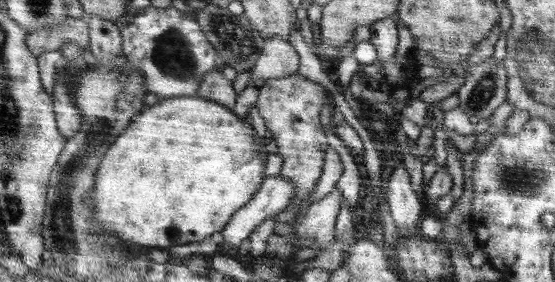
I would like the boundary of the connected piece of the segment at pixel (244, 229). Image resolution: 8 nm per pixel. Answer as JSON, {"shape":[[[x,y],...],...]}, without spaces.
{"shape":[[[281,175],[265,179],[261,189],[233,215],[221,231],[224,243],[238,246],[258,225],[283,212],[289,206],[294,193],[293,183],[283,179]]]}

